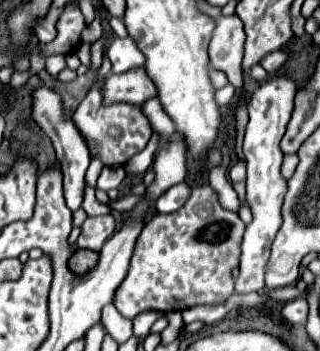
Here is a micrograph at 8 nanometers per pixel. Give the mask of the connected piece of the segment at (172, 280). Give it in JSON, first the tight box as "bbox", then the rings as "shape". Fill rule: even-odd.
{"bbox":[114,185,246,319],"shape":[[[196,185],[188,201],[176,213],[154,215],[140,233],[130,269],[118,293],[114,307],[120,315],[134,319],[140,311],[182,311],[196,305],[224,303],[232,293],[230,271],[238,267],[240,243],[246,225],[236,213],[220,207],[210,185]]]}

